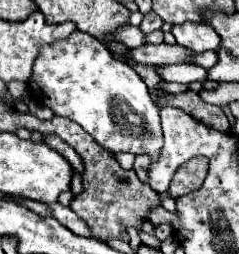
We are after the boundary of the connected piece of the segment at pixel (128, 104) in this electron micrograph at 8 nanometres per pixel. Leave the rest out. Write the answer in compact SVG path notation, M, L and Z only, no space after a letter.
M76 30L66 40L42 46L32 68L30 90L54 114L78 122L102 148L114 154L146 154L152 162L160 158L164 136L148 86L130 64L114 60L112 52L94 36Z

